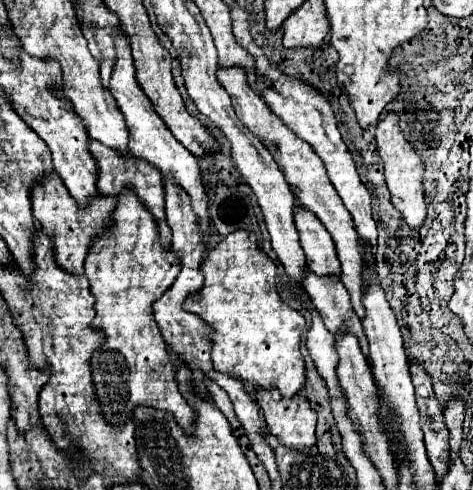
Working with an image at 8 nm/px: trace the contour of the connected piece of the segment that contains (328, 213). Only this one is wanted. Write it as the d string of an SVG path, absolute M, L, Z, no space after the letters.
M220 67L216 73L218 81L222 83L222 87L228 91L228 95L232 97L232 107L238 115L238 119L250 129L252 135L256 135L262 145L272 153L272 157L276 159L280 171L286 177L286 183L290 185L292 193L296 195L296 199L310 209L320 221L322 225L330 231L334 243L336 243L336 251L338 251L338 259L342 263L342 273L340 273L340 281L344 283L344 287L348 289L350 297L352 297L352 307L356 311L356 315L362 319L364 315L364 305L362 305L362 267L364 267L364 257L362 257L362 245L358 245L358 233L354 229L352 217L348 215L348 209L344 207L344 203L340 203L340 197L336 195L336 189L332 187L324 163L320 161L320 157L312 151L312 147L308 143L304 143L300 137L292 135L292 131L276 117L272 115L270 107L266 105L266 101L256 95L252 91L252 87L246 81L246 73L240 67Z

